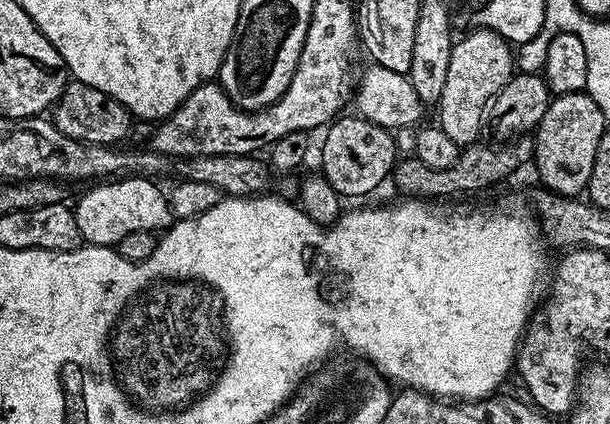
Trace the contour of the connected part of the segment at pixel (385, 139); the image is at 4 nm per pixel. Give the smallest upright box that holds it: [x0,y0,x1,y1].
[320,115,398,198]

